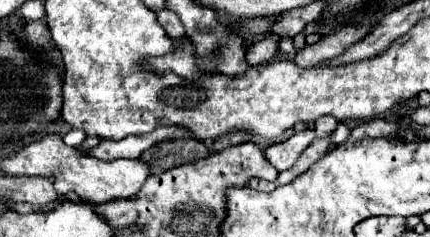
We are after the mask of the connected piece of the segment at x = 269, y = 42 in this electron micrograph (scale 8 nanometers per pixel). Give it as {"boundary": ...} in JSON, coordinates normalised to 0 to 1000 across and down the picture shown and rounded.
{"boundary":[[[621,148],[616,165],[579,190],[579,207],[574,207],[574,274],[593,283],[593,274],[626,266],[640,241],[640,224],[644,224],[649,165],[653,156],[644,156],[644,148]]]}

